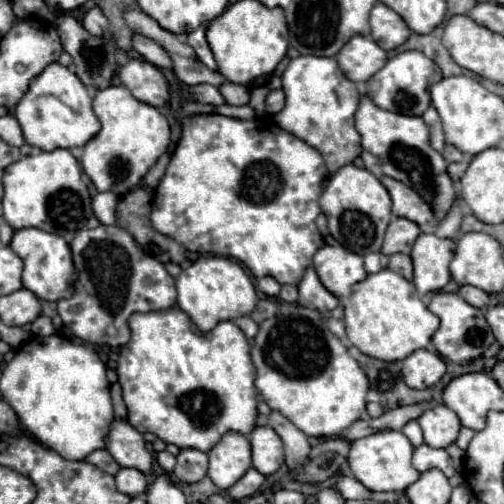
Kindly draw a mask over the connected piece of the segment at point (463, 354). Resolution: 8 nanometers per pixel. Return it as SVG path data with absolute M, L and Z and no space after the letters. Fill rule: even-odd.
M434 293L428 309L438 315L440 327L432 337L434 349L444 357L454 363L468 363L476 357L480 357L492 343L492 331L488 329L488 323L484 319L484 311L468 305L460 295L456 293Z

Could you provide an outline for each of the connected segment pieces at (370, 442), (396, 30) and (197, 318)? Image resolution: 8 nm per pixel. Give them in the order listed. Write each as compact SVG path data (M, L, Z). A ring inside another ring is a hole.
M380 431L352 443L348 465L354 477L370 491L406 491L408 485L412 485L420 477L420 473L412 465L412 453L414 447L402 431Z
M384 3L374 5L370 13L370 27L372 39L386 51L402 45L410 35L410 29L404 25L404 19Z
M201 256L188 269L184 269L176 279L178 307L194 321L194 325L208 333L220 321L234 321L242 315L250 315L256 307L256 289L242 269L242 265L229 257Z

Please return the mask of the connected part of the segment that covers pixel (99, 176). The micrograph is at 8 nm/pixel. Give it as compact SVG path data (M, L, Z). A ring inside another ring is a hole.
M110 85L100 89L94 97L94 113L102 123L100 133L86 143L82 155L82 169L92 179L98 191L112 191L124 195L138 187L146 171L168 151L170 127L156 107L136 101L124 85Z

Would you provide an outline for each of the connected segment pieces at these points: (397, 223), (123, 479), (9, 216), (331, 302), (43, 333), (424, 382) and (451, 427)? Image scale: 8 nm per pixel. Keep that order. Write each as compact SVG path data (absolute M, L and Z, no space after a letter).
M394 217L388 225L384 245L382 245L382 253L384 255L394 255L394 253L410 255L412 245L414 245L418 235L420 235L420 227L414 221Z
M120 469L120 473L116 473L116 487L124 495L138 497L146 493L148 481L146 475L140 473L138 469Z
M56 149L52 153L42 151L38 155L28 155L8 165L4 173L2 217L16 231L36 227L60 235L70 243L72 237L84 229L86 221L92 217L90 193L82 181L80 163L68 149Z
M310 267L308 273L302 277L300 285L298 285L298 303L310 309L316 309L320 313L324 311L332 311L338 307L338 297L334 297L332 293L328 293L328 289L324 289L324 285L320 283L320 279L316 277L316 271Z
M39 316L32 324L31 324L31 332L32 334L39 337L47 337L55 333L55 328L52 323L51 318L46 316Z
M418 349L402 361L402 375L408 387L428 389L436 385L446 373L446 365L432 349Z
M438 405L434 409L424 411L418 417L418 423L424 431L424 441L432 447L448 447L456 443L460 433L460 419L454 411L450 411L446 405Z

